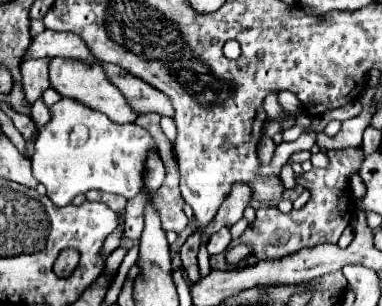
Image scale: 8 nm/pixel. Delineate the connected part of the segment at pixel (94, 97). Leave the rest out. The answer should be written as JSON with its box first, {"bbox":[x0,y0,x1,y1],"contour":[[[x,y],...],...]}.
{"bbox":[50,57,138,125],"contour":[[[54,57],[50,63],[50,83],[62,97],[74,99],[94,111],[104,113],[116,125],[134,123],[138,117],[138,113],[128,105],[128,101],[120,93],[120,89],[110,83],[110,79],[106,77],[106,71],[102,69],[100,63],[84,63],[84,61],[76,61],[76,59]]]}

